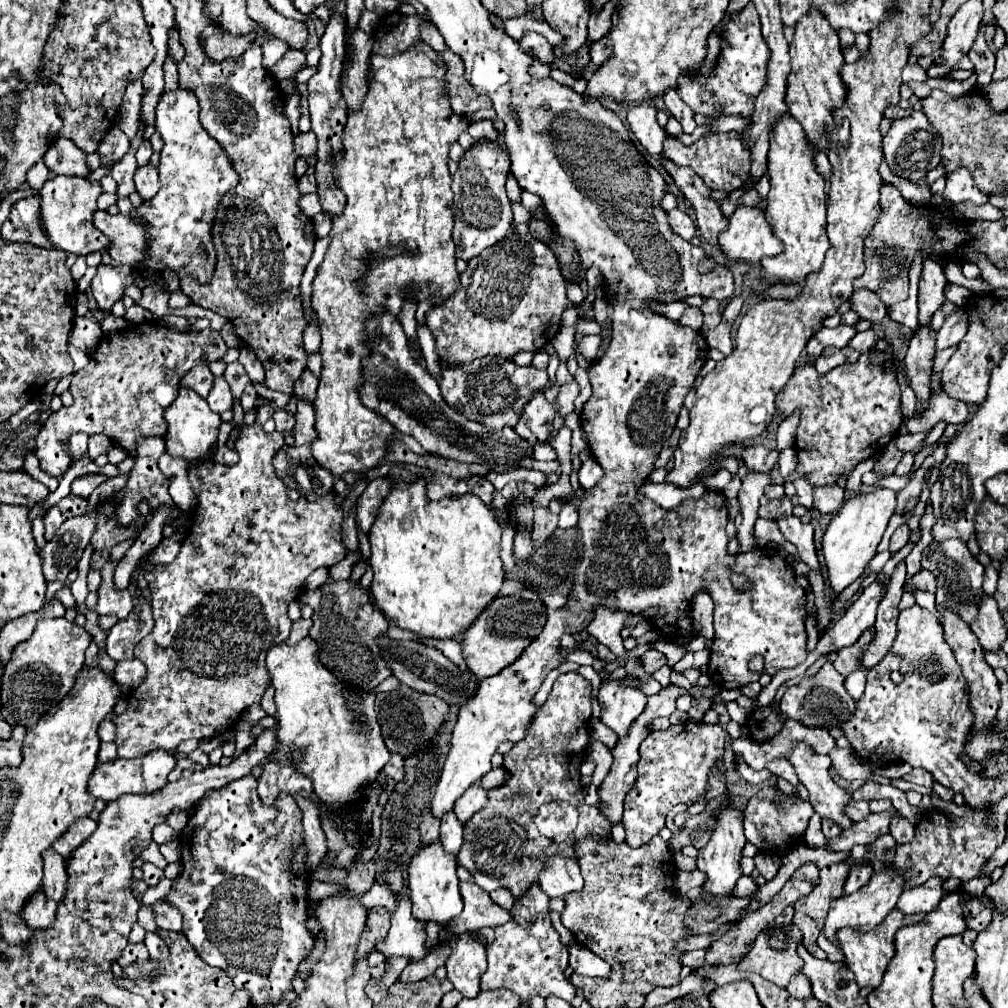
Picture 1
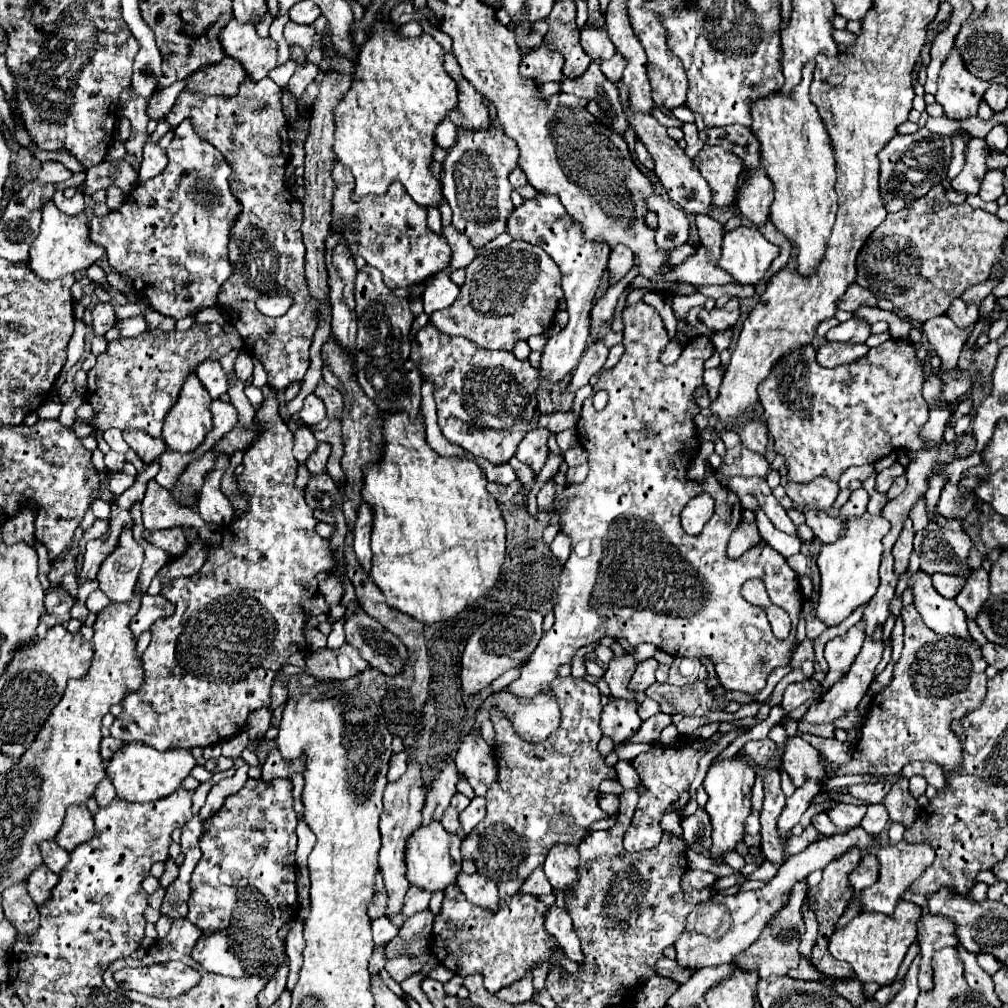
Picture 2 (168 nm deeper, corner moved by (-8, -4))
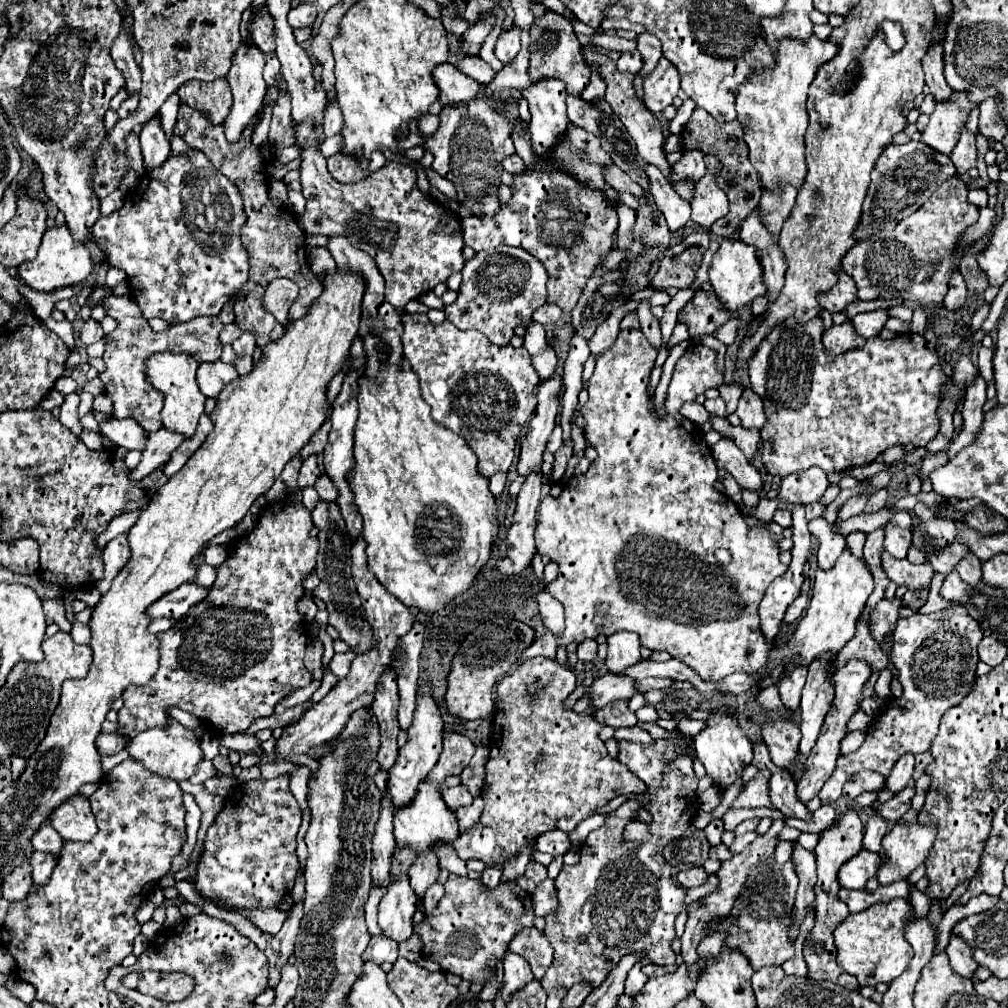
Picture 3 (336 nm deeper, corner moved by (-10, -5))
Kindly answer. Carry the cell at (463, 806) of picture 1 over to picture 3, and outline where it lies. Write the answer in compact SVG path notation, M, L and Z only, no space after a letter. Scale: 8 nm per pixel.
M474 797L474 803L472 803L470 807L458 809L458 811L456 811L456 817L458 817L458 823L460 823L460 831L466 831L466 829L470 829L472 825L476 825L476 823L480 821L482 809L484 809L482 797Z

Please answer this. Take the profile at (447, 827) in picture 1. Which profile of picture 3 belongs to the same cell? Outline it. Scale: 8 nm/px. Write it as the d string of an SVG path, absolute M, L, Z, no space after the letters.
M458 785L458 787L450 787L442 793L442 799L444 803L448 805L450 811L456 811L458 807L464 807L464 805L472 805L472 795L470 791L464 787L464 785Z

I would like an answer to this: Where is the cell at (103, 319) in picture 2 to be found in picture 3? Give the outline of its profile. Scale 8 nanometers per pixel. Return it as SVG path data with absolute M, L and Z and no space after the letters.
M88 319L88 321L82 325L82 329L80 329L80 339L82 339L84 345L90 345L90 343L102 339L102 337L104 337L102 325L100 325L100 321L96 321L96 319Z

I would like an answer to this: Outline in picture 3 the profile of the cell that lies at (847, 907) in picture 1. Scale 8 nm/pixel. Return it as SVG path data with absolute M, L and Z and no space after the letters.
M896 823L892 831L882 839L882 849L886 851L886 863L878 869L878 883L890 885L908 875L926 861L932 845L936 841L936 829L926 825L900 825Z

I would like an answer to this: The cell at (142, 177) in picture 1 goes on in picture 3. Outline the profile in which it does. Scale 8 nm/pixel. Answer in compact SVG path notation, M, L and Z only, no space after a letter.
M158 117L144 125L144 129L140 133L140 145L142 145L144 167L148 171L160 167L170 157L170 141L164 135Z

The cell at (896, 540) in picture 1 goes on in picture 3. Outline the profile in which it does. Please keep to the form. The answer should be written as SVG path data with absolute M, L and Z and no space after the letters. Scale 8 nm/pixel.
M898 511L886 525L884 549L896 559L904 559L910 549L910 537L912 537L912 517L908 515L908 511Z

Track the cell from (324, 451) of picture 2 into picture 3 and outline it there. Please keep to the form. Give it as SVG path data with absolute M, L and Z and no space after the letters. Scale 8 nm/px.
M322 473L318 477L316 491L318 491L320 499L324 499L324 501L336 501L336 497L338 497L338 491L334 489L334 485L332 485L332 481L330 481L330 477L326 473Z

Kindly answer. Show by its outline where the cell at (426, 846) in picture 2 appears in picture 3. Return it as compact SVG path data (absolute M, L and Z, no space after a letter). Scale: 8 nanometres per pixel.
M428 781L420 783L414 801L408 807L394 813L396 845L400 845L400 849L408 847L416 855L420 855L424 851L434 851L436 845L440 845L440 843L454 845L454 839L458 839L458 835L460 835L460 829L458 829L456 815L450 809L446 809L446 803L442 801L440 791Z

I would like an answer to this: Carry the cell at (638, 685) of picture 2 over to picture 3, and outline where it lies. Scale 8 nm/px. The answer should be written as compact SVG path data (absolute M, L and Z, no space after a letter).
M606 673L594 681L592 689L588 691L588 697L592 697L594 707L602 709L604 705L618 701L618 699L630 701L636 693L638 693L638 689L636 689L636 681L632 677Z

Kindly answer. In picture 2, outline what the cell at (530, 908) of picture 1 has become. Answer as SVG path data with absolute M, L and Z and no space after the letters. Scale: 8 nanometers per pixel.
M538 866L522 884L520 892L528 892L532 896L540 896L540 894L550 894L552 892L552 886L550 882L546 880L546 874L542 870L542 866Z

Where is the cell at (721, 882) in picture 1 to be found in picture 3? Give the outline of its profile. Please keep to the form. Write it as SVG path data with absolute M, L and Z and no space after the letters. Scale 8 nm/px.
M712 715L706 723L708 723L708 727L694 737L694 749L706 769L706 775L724 793L732 783L736 783L742 777L744 767L752 763L752 757L754 757L752 743L746 739L746 735L738 727L736 719L730 715Z

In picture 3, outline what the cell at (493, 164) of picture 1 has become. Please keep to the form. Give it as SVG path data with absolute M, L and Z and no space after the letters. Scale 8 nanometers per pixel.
M474 99L458 107L444 107L436 135L424 139L424 149L430 149L434 155L432 169L456 187L458 203L466 205L474 217L492 217L500 209L498 187L502 185L502 161L516 153L510 133L512 125L506 117L496 113L486 99Z

